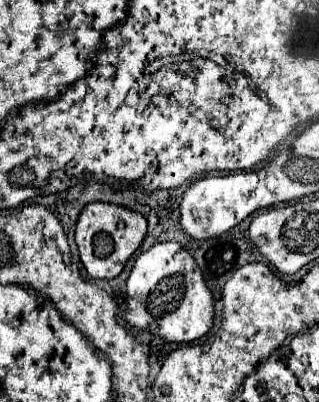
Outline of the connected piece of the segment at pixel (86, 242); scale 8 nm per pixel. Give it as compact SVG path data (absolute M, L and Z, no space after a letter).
M92 202L88 204L76 224L76 244L80 250L80 260L94 280L112 280L116 278L128 258L140 248L146 236L146 218L140 212L128 210L124 206L116 204L104 204L104 202Z

